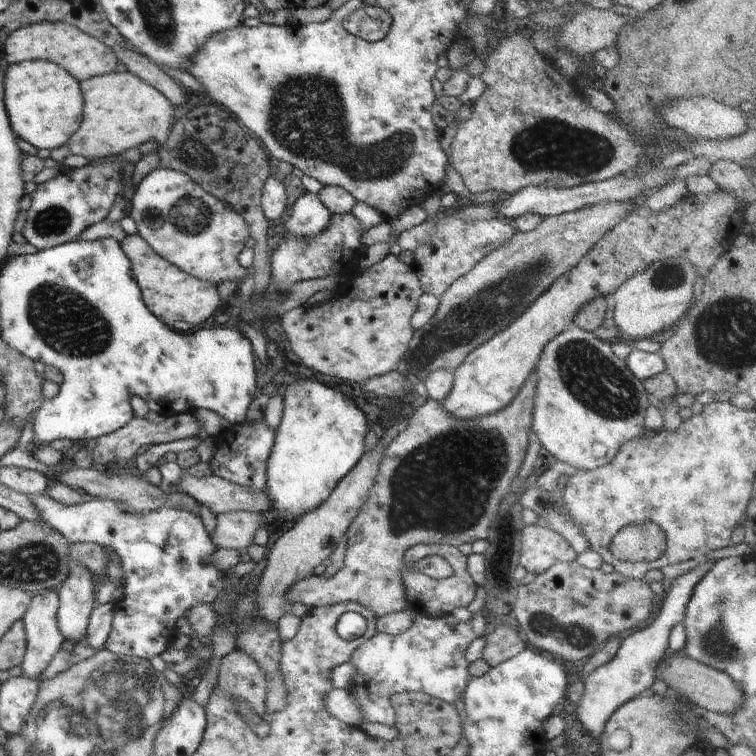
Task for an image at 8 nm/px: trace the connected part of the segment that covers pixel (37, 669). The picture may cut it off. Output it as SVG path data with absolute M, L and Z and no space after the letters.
M49 590L33 596L22 620L27 638L21 662L24 677L38 680L41 672L64 644L65 638L57 621L57 594L57 590Z

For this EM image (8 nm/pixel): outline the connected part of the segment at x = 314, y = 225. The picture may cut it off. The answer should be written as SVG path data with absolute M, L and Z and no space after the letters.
M305 192L291 206L292 214L284 224L286 234L313 237L329 225L332 213L324 206L316 193Z

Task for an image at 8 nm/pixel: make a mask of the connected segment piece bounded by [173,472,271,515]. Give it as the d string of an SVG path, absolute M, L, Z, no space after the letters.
M183 472L173 490L191 496L214 515L234 511L270 514L271 510L266 491L254 491L214 474L200 478Z

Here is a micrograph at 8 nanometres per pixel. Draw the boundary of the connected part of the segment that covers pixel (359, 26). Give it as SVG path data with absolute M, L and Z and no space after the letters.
M365 6L352 12L342 27L351 35L373 43L383 39L392 26L392 16L379 6Z

